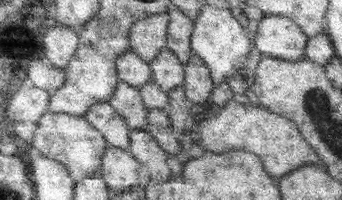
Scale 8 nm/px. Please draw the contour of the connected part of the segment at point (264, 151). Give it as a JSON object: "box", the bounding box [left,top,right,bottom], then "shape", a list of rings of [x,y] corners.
{"box":[198,100,323,177],"shape":[[[230,100],[222,108],[214,108],[207,118],[198,120],[200,145],[205,151],[217,154],[238,149],[257,155],[264,169],[272,177],[282,177],[303,165],[321,165],[323,161],[316,150],[301,136],[296,124],[277,113],[258,105],[237,103]]]}

